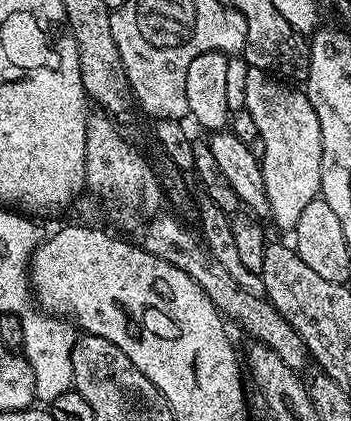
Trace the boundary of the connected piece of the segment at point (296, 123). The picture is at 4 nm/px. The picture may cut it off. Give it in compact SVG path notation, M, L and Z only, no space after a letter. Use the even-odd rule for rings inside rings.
M249 67L246 73L244 110L254 117L254 125L258 125L260 138L266 143L265 155L259 160L270 201L270 219L288 232L298 225L302 209L320 195L322 169L322 129L318 125L318 113L314 113L307 94L292 87L295 86L277 81L257 67Z

